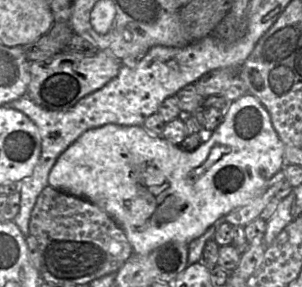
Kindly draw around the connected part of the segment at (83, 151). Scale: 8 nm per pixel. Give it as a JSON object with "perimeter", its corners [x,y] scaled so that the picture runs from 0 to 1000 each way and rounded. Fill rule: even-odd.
{"perimeter":[[[815,328],[775,355],[758,355],[745,387],[738,425],[699,463],[672,470],[672,498],[642,526],[619,530],[589,505],[550,491],[540,477],[510,474],[474,439],[407,439],[351,432],[291,453],[268,470],[185,561],[159,613],[159,645],[185,662],[219,669],[248,686],[295,700],[334,725],[407,798],[440,882],[487,889],[510,868],[563,843],[629,847],[662,822],[719,763],[745,753],[768,732],[808,718],[854,679],[881,634],[944,578],[940,502],[904,443],[884,380],[834,328]]]}

